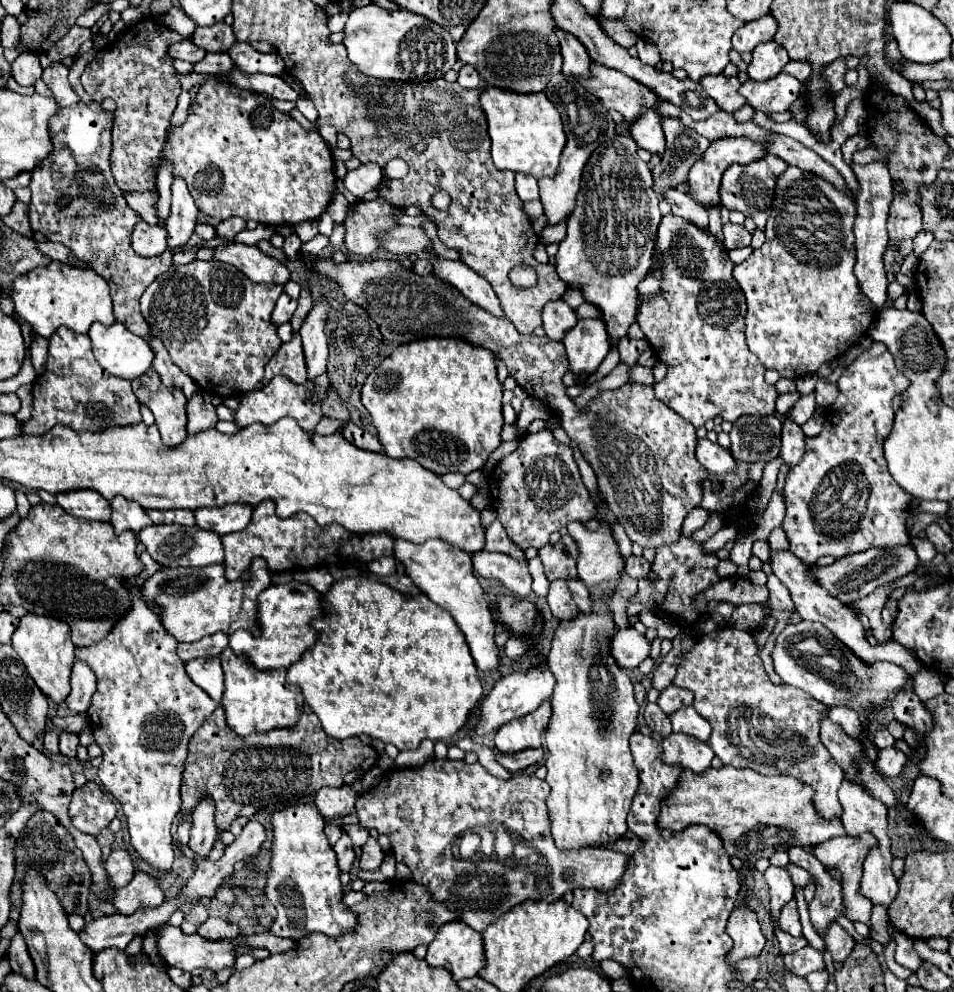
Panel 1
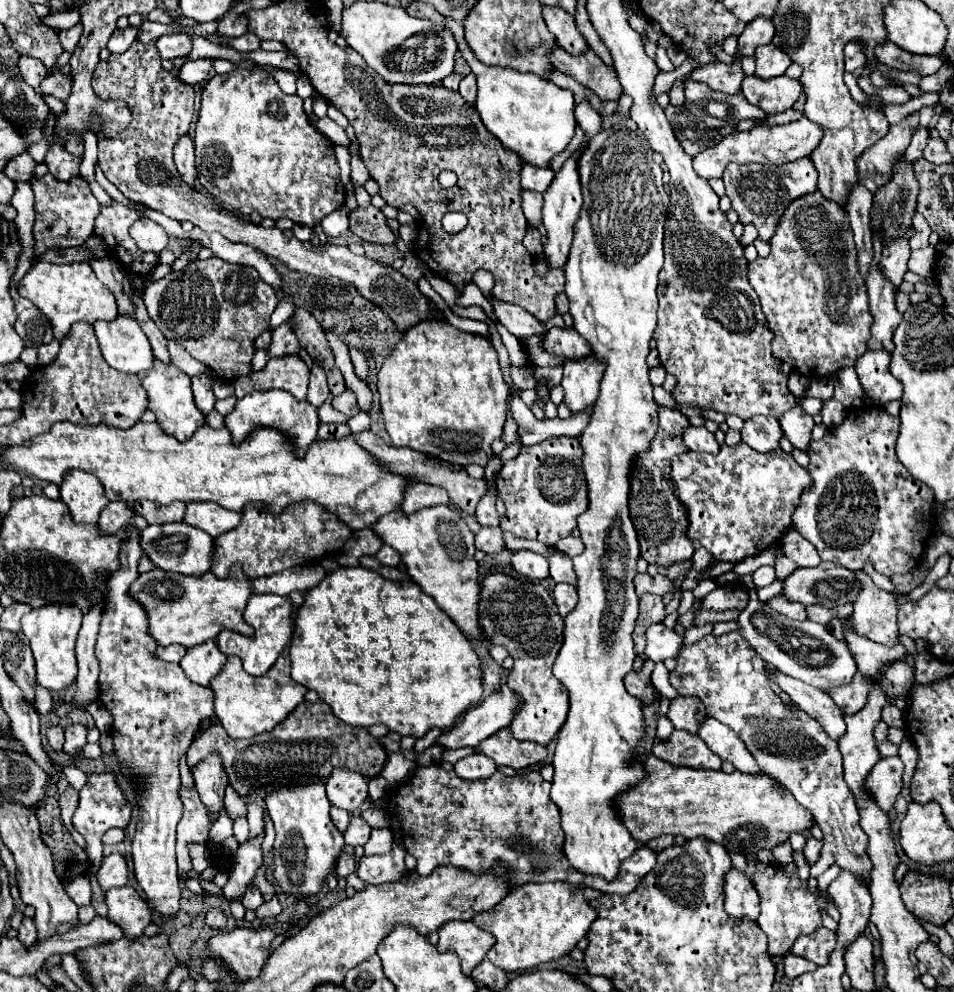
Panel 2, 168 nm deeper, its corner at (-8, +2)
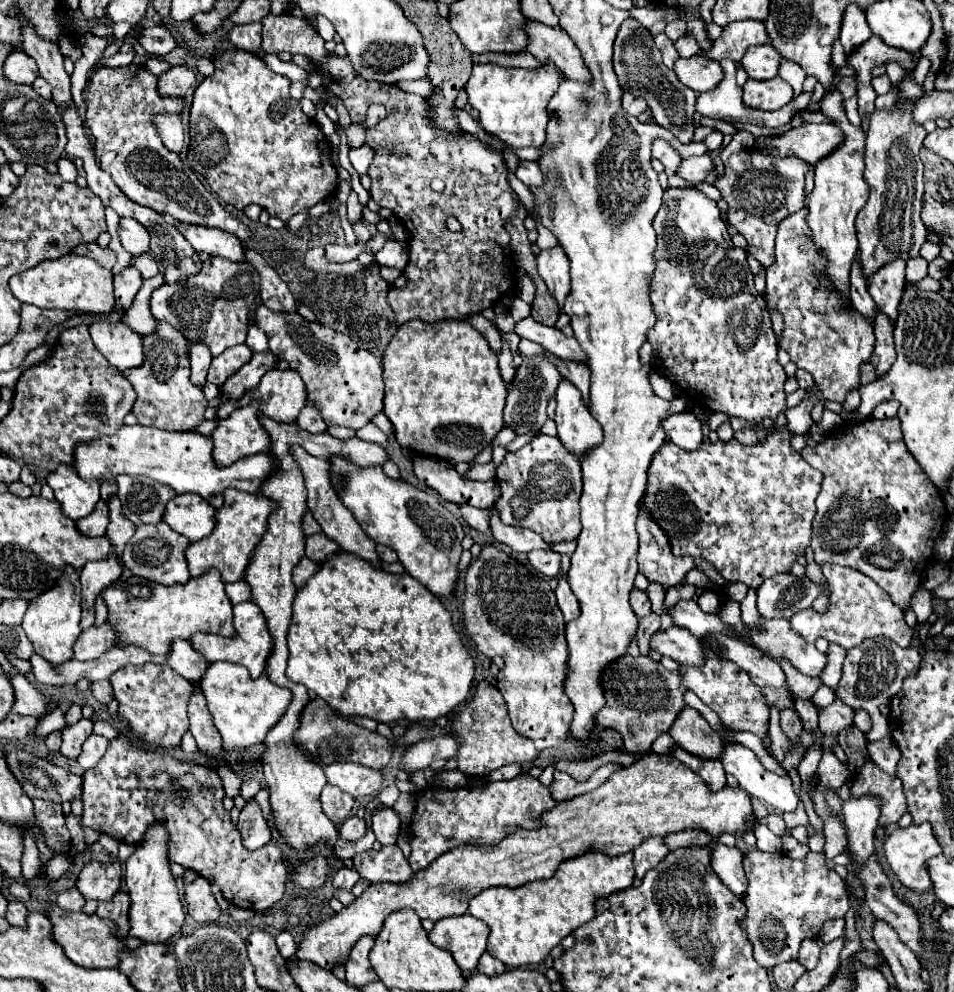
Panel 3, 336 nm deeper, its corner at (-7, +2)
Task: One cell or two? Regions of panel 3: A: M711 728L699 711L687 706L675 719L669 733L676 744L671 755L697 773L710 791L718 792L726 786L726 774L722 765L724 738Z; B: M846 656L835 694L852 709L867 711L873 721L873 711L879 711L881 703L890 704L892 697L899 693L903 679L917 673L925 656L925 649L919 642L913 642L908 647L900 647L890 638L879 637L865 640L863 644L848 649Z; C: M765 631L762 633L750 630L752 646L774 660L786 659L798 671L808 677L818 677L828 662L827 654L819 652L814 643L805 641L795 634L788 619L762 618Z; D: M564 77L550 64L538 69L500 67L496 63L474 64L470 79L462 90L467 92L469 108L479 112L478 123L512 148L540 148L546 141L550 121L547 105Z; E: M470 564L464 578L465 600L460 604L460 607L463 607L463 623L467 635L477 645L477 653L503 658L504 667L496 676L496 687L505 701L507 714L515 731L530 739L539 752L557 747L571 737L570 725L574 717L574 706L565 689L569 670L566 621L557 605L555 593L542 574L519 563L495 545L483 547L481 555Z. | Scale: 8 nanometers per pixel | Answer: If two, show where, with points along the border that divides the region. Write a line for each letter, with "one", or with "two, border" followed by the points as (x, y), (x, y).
A: two, border (676, 746), (683, 748), (694, 756), (721, 761)
B: one
C: one
D: one
E: one

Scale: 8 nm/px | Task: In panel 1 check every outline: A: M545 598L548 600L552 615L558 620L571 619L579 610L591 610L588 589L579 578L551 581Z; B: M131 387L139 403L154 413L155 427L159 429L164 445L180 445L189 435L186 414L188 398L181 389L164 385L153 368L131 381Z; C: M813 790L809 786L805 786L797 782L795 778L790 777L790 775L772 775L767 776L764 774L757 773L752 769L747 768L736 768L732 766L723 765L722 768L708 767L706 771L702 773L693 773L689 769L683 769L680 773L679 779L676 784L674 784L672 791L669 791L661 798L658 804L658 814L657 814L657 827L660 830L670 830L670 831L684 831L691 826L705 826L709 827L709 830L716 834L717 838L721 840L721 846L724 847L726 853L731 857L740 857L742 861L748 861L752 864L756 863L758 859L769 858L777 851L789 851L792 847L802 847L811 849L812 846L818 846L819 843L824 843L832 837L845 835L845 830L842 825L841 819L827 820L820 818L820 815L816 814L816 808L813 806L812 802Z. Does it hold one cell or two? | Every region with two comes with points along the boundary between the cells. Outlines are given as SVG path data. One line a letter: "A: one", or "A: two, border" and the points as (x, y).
A: two, border (566, 580), (571, 598), (579, 609)
B: one
C: one

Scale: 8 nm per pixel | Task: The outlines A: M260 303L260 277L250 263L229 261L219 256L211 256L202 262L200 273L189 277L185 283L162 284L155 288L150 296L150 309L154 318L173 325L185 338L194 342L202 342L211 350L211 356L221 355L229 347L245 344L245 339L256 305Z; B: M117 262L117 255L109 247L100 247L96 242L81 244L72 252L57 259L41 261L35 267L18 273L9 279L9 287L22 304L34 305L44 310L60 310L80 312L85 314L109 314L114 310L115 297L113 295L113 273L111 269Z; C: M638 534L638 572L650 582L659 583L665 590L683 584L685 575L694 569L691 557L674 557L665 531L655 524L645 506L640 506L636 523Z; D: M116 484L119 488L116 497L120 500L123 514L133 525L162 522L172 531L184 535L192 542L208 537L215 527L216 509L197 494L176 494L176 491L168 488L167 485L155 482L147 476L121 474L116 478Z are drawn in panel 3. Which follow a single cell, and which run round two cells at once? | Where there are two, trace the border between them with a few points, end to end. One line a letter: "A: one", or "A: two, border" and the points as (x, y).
A: one
B: two, border (72, 252), (90, 256), (101, 266), (110, 270)
C: one
D: two, border (175, 493), (166, 503), (160, 516), (161, 521)

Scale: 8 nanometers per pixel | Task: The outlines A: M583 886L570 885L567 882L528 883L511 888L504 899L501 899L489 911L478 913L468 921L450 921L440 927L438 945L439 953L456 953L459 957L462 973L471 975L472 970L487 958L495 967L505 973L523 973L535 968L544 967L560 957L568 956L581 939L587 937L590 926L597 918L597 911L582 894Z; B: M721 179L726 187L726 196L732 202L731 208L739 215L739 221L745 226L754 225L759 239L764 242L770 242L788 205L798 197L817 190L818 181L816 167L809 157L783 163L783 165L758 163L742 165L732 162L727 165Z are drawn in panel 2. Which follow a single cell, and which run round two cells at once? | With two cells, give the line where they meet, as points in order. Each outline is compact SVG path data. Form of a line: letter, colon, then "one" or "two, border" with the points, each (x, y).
A: two, border (470, 920), (483, 930), (486, 930), (494, 938), (494, 943), (486, 953), (487, 957)
B: one

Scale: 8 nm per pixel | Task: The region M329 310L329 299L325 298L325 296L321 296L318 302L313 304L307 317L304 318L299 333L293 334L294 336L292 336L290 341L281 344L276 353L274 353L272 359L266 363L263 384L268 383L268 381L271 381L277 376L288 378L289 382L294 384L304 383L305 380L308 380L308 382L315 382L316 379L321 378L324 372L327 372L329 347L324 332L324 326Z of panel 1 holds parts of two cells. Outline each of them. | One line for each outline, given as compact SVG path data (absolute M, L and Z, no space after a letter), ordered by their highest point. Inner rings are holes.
M321 296L318 302L313 304L299 329L308 382L315 382L327 372L329 347L324 326L329 310L329 299Z
M299 333L293 334L292 339L281 344L272 359L265 365L263 384L281 376L289 382L301 384L307 380L305 372L305 357Z

